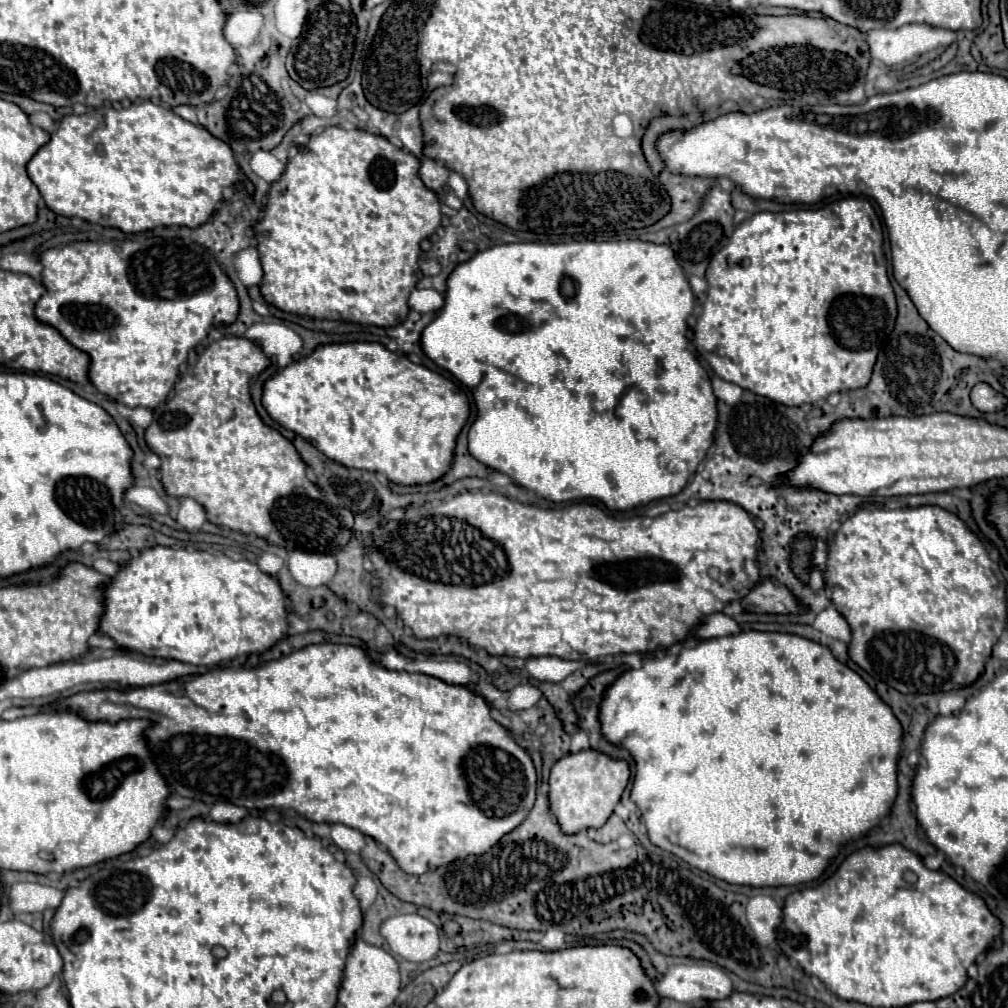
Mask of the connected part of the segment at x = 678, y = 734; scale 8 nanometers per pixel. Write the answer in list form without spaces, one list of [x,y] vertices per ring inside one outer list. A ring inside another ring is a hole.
[[[751,630],[737,636],[705,640],[695,648],[683,648],[677,656],[645,658],[639,670],[625,672],[615,680],[615,686],[607,690],[599,718],[603,718],[605,738],[615,744],[623,744],[635,758],[637,772],[631,800],[639,808],[647,808],[641,818],[647,826],[649,840],[691,866],[729,884],[797,886],[817,880],[831,866],[839,848],[873,830],[891,812],[897,798],[897,760],[903,742],[903,728],[891,706],[885,704],[857,672],[841,664],[827,646],[795,634]]]

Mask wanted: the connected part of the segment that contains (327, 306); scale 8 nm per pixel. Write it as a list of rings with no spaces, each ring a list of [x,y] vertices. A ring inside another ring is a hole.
[[[331,126],[331,128],[325,128],[325,132],[323,134],[319,134],[319,136],[311,136],[311,140],[309,140],[309,144],[305,146],[305,148],[299,148],[299,154],[297,156],[293,156],[291,160],[289,160],[289,166],[285,168],[285,174],[275,182],[275,184],[271,184],[271,192],[269,192],[269,202],[267,202],[267,210],[265,210],[265,218],[263,220],[259,220],[257,222],[257,226],[255,226],[255,230],[259,232],[257,234],[257,242],[259,242],[259,256],[261,256],[261,264],[263,264],[263,272],[265,272],[265,276],[263,276],[263,286],[261,286],[261,292],[263,292],[263,296],[265,296],[265,300],[269,302],[269,304],[273,304],[273,306],[277,306],[277,308],[281,308],[283,312],[293,312],[293,314],[303,314],[303,316],[309,316],[309,318],[315,318],[315,320],[345,320],[345,322],[357,322],[357,324],[371,324],[371,326],[397,326],[397,324],[401,324],[405,318],[407,318],[407,314],[409,314],[409,304],[407,304],[407,298],[409,298],[409,294],[413,292],[413,288],[417,286],[417,282],[421,280],[421,270],[419,270],[419,256],[421,256],[421,240],[427,240],[429,236],[433,236],[439,228],[441,228],[441,222],[443,222],[443,212],[441,212],[441,202],[439,202],[439,198],[437,198],[437,194],[431,190],[431,188],[427,188],[425,184],[423,184],[423,180],[419,178],[419,168],[421,168],[421,160],[417,158],[417,156],[413,156],[411,152],[405,152],[405,150],[401,150],[401,148],[397,148],[397,146],[393,146],[389,140],[385,140],[383,136],[377,136],[377,134],[371,134],[371,132],[363,132],[363,130],[343,130],[343,128],[337,128],[337,126]]]

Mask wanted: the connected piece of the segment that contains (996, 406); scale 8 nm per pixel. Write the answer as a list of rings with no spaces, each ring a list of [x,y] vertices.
[[[983,384],[971,390],[971,402],[979,412],[997,412],[997,410],[1003,410],[1007,404],[1007,400],[1001,394],[997,394],[995,390]]]

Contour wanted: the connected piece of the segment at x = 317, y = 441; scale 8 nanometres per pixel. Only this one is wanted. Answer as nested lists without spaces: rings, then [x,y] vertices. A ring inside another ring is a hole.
[[[353,342],[353,344],[319,346],[311,356],[293,362],[291,366],[283,368],[279,374],[275,374],[273,378],[269,378],[265,382],[263,406],[265,406],[265,410],[269,412],[269,416],[275,422],[279,422],[281,426],[285,426],[285,428],[297,432],[299,436],[307,438],[307,442],[311,442],[317,450],[323,450],[323,454],[327,454],[327,458],[335,458],[335,462],[339,462],[339,464],[343,464],[347,468],[357,468],[357,470],[367,470],[367,472],[381,472],[383,476],[387,476],[387,480],[391,480],[391,482],[395,482],[399,486],[431,484],[431,482],[443,478],[447,474],[447,470],[451,468],[451,462],[453,462],[453,456],[455,456],[455,446],[457,446],[457,436],[459,436],[461,428],[467,424],[469,414],[471,414],[469,400],[467,400],[465,392],[455,386],[455,382],[443,378],[437,372],[427,370],[425,366],[413,364],[403,354],[391,352],[383,344],[377,344],[377,342]]]

